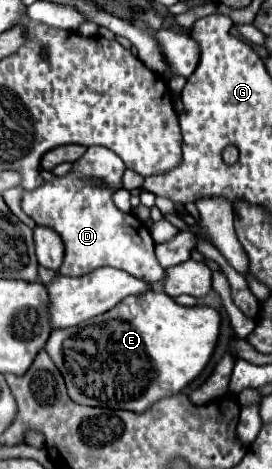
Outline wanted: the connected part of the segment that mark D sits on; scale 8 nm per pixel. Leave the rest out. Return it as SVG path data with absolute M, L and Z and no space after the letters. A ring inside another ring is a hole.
M88 147L88 151L74 162L72 173L22 195L22 209L36 221L36 225L52 227L60 233L66 245L64 263L58 273L80 277L98 267L110 265L150 283L162 279L164 269L160 269L160 263L156 261L150 229L146 229L136 215L120 211L110 199L110 187L120 187L122 173L124 163L118 161L116 153L104 147ZM94 178L104 179L108 187L96 187L92 181Z

